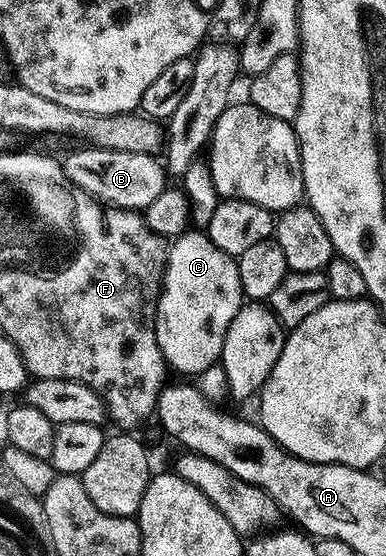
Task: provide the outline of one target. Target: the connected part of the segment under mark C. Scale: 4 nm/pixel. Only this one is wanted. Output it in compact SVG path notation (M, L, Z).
M205 231L183 232L169 245L154 318L154 333L163 360L173 371L175 368L192 374L219 363L224 334L243 303L237 259L211 242Z

